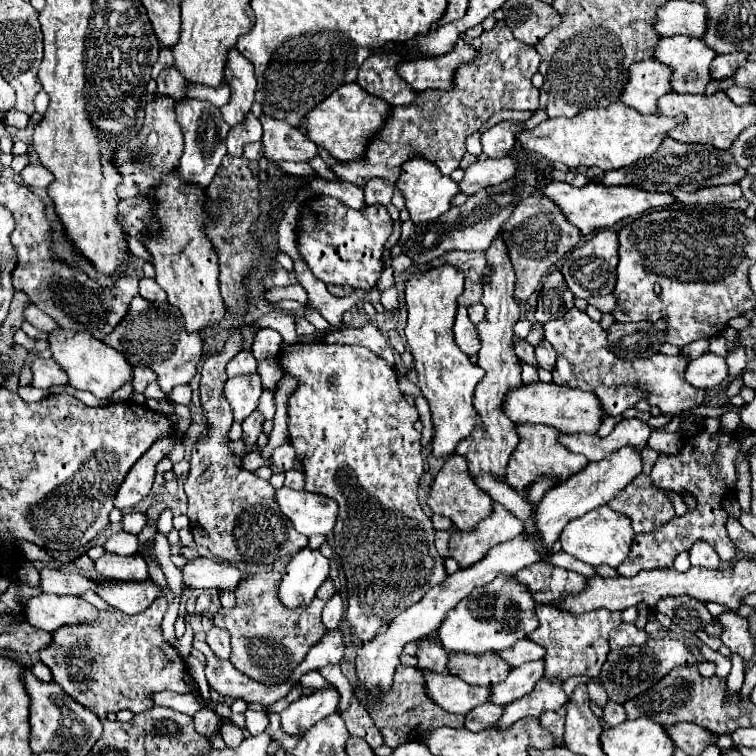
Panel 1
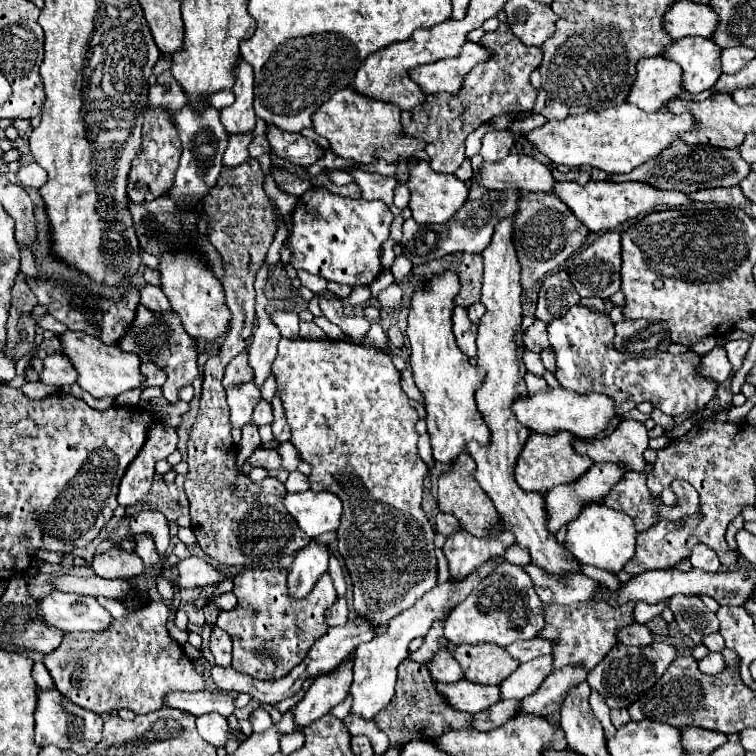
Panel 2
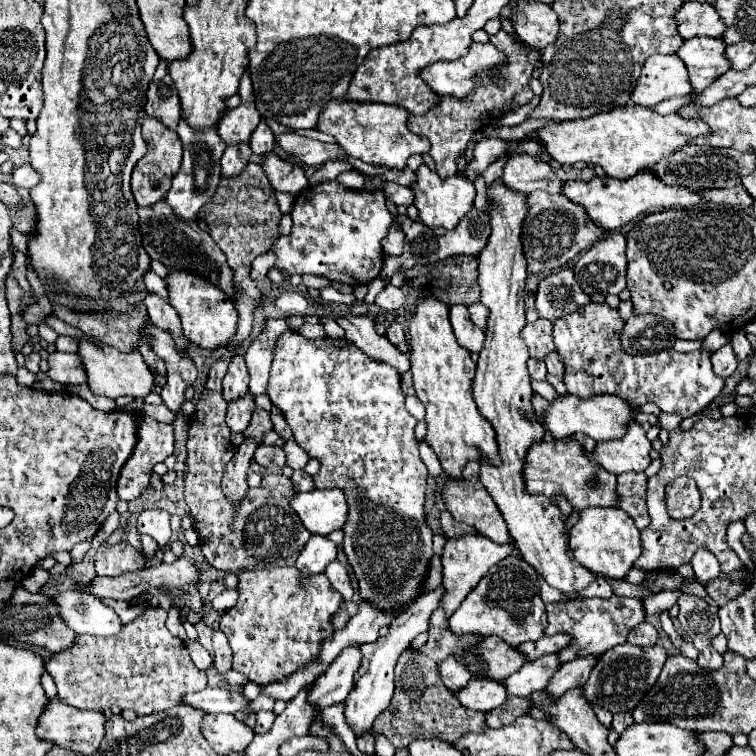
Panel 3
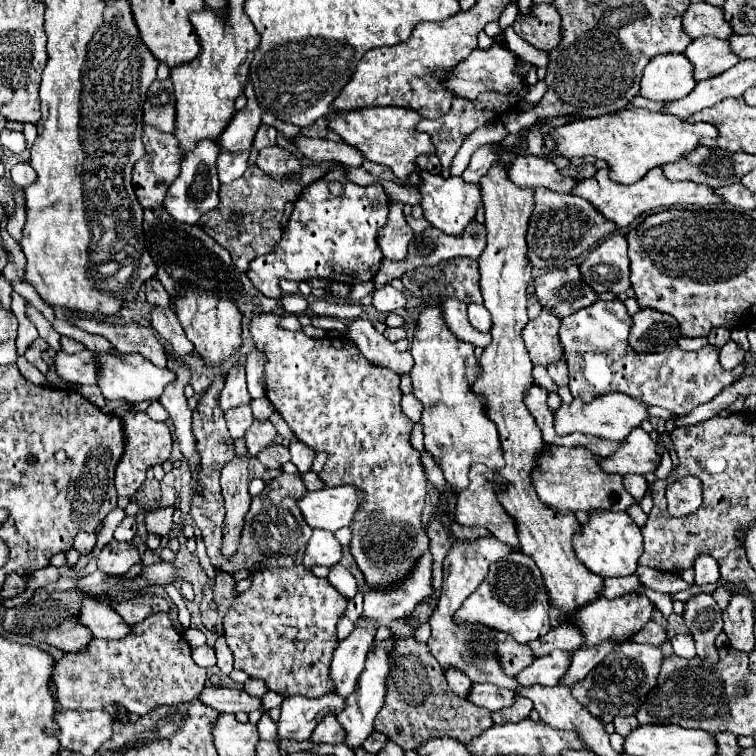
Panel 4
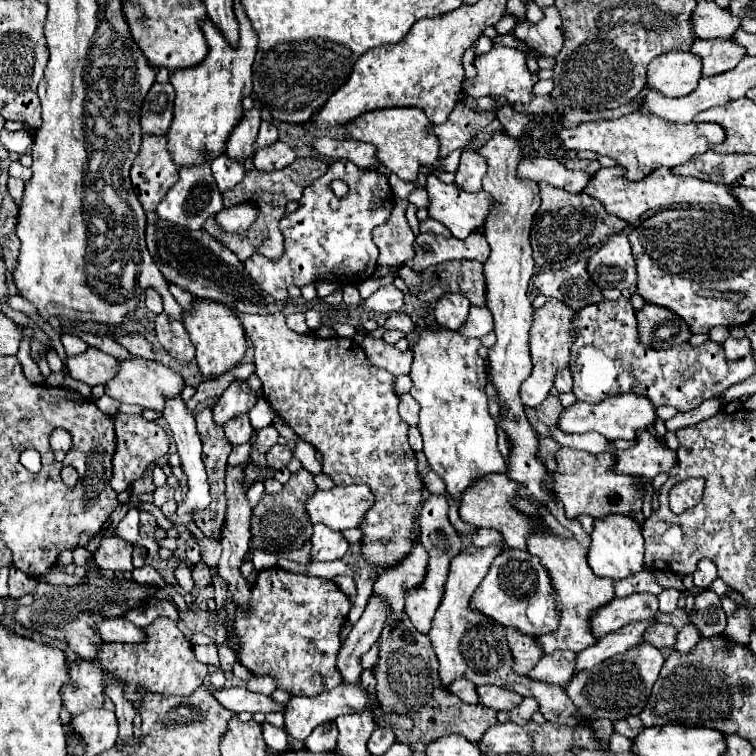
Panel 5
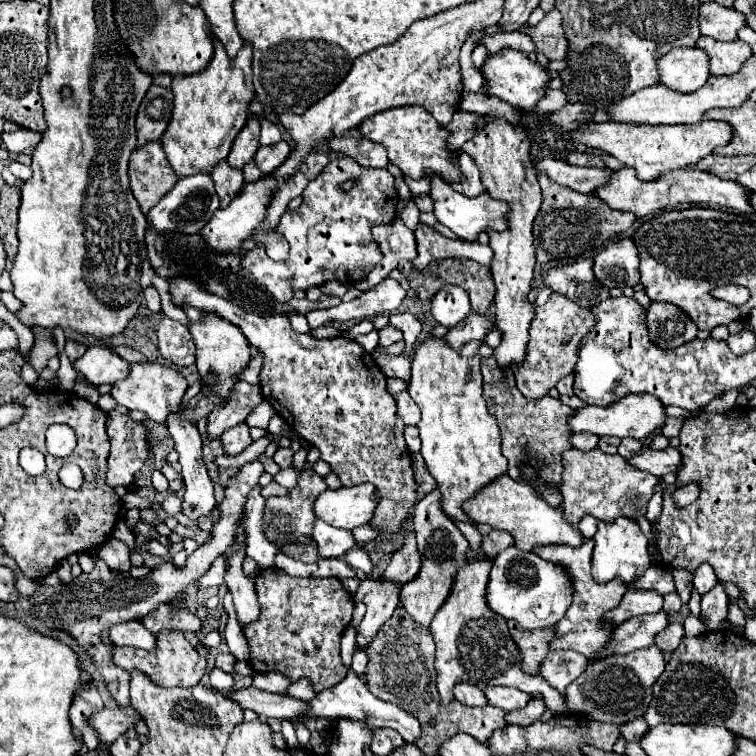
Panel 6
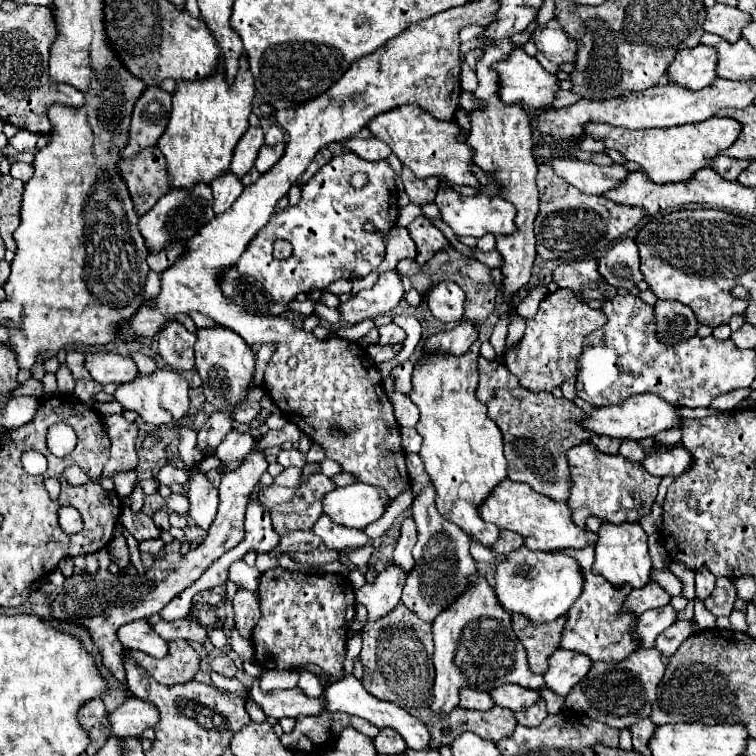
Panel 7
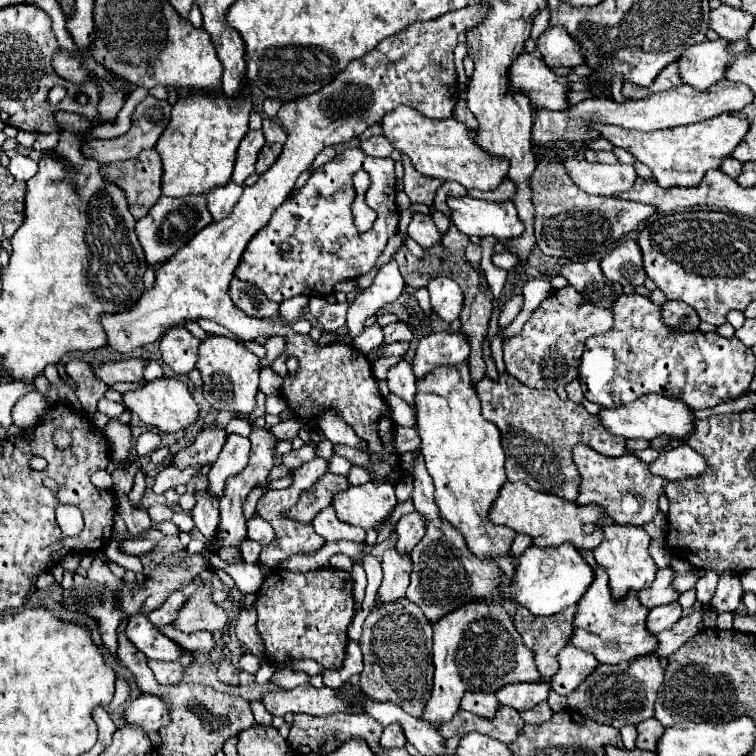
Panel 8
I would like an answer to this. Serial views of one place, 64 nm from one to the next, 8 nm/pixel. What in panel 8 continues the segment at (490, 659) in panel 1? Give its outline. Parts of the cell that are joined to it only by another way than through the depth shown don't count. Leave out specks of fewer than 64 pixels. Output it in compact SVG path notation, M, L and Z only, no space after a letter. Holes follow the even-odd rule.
M576 604L550 618L532 616L526 608L516 610L514 626L520 632L524 644L534 650L538 672L542 674L544 680L550 680L556 674L558 668L556 656L564 646L568 646L574 614L576 614Z

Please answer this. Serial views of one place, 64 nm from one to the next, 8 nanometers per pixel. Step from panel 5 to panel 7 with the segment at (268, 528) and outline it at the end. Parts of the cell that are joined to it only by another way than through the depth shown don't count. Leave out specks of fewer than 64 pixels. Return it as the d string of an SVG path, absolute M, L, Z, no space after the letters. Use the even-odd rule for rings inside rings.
M324 474L310 476L306 484L302 484L292 502L280 504L272 508L272 524L278 534L292 532L292 530L310 530L318 516L322 514L322 500L326 492L336 488L334 480Z

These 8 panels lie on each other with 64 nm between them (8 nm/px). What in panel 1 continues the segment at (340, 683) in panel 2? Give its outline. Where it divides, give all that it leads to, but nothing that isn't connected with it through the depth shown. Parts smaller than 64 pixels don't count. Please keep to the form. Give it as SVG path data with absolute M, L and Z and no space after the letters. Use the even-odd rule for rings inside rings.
M332 684L328 688L314 690L314 694L310 694L310 696L302 696L300 700L288 704L280 712L282 730L288 734L300 734L302 736L318 720L336 712L338 702L340 702L340 692Z

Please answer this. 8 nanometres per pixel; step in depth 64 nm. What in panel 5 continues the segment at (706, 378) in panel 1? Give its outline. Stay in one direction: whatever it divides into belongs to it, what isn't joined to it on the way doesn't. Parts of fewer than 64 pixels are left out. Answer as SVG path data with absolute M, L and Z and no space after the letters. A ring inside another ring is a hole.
M744 336L744 338L728 338L724 342L724 350L726 350L726 356L728 360L736 360L736 358L742 358L746 356L748 352L752 352L752 346L750 346L750 340Z

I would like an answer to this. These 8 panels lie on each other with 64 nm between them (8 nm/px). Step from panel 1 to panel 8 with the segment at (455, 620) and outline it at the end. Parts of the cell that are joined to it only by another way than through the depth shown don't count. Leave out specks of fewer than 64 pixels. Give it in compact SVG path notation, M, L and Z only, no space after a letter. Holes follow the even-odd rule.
M560 544L556 548L536 548L530 546L520 558L518 558L518 568L516 568L516 580L508 588L508 596L516 600L516 604L528 608L534 616L552 616L580 600L584 592L588 590L588 584L594 580L594 568L584 560L582 552L572 548L572 544Z

